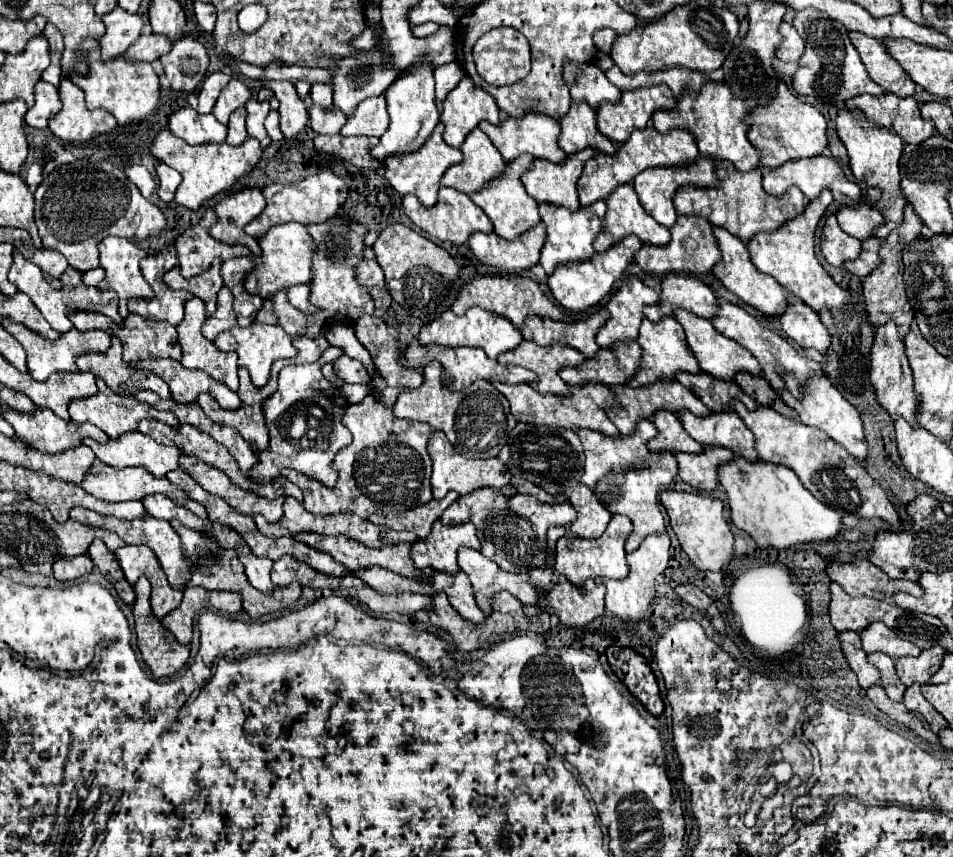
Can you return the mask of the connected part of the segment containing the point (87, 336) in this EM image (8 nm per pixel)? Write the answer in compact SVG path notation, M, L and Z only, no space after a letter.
M1 320L3 328L13 334L25 348L27 352L27 368L29 374L43 382L49 378L49 374L53 372L79 372L79 368L75 366L75 358L87 352L105 352L105 348L109 348L109 334L105 334L103 330L87 330L87 332L77 332L75 328L71 328L67 334L61 334L57 340L45 340L43 336L37 336L37 332L25 328L23 324L13 324L13 320Z

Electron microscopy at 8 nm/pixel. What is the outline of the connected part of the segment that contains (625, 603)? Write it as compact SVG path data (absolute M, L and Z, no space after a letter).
M667 532L647 536L641 546L627 554L627 564L629 564L629 576L625 580L605 580L605 578L595 578L595 582L605 584L607 594L605 594L605 608L613 612L619 618L625 620L641 620L643 614L647 612L651 600L655 598L655 584L657 576L665 572L669 562L669 536Z

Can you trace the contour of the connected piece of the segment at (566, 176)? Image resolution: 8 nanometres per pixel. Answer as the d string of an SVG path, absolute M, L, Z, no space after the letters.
M585 148L583 152L575 152L567 156L565 164L553 164L549 160L533 160L529 172L525 172L523 184L529 196L537 202L565 206L569 210L579 208L577 198L577 180L583 172L585 160L593 158L597 152L593 148Z

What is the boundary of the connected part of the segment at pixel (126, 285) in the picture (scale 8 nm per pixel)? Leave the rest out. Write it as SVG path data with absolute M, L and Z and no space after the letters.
M127 238L101 240L99 254L105 276L97 286L115 290L119 294L119 314L127 318L127 300L131 296L143 296L147 300L153 296L153 290L145 282L139 268L141 258L145 258L147 254Z

